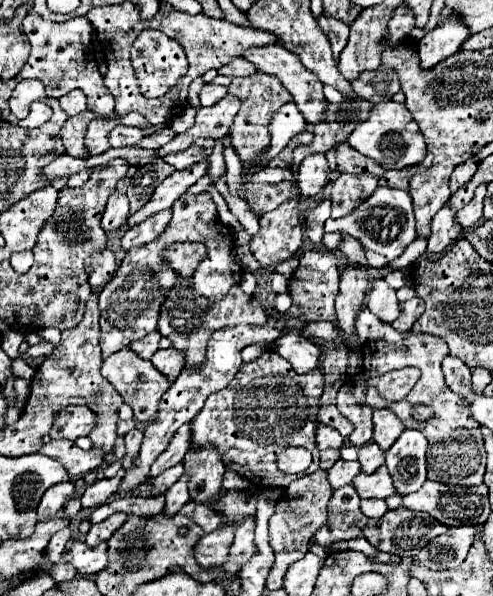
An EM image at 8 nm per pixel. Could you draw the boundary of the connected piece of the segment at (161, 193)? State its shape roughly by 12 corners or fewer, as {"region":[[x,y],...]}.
{"region":[[205,160],[171,174],[157,186],[141,210],[127,218],[127,228],[171,208],[205,174]]}

